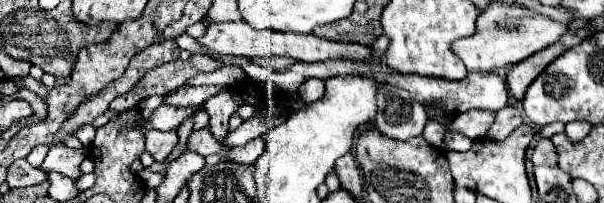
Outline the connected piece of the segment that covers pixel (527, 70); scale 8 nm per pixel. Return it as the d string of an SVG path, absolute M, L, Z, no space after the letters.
M566 32L562 36L562 40L558 40L556 44L532 54L532 58L526 58L524 62L518 62L516 66L512 66L506 74L506 84L510 90L510 98L512 102L520 102L524 98L526 88L532 84L532 80L554 60L558 58L562 52L566 52L568 48L580 44L584 38L588 36L588 32L578 32L578 34L570 34Z

